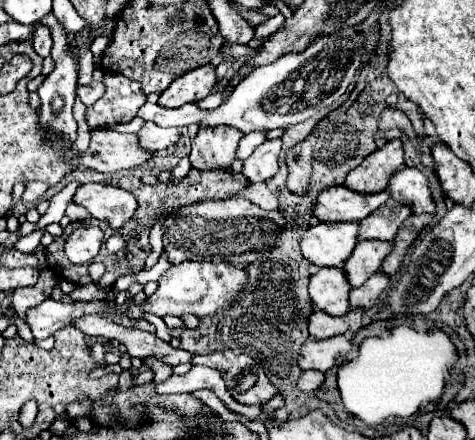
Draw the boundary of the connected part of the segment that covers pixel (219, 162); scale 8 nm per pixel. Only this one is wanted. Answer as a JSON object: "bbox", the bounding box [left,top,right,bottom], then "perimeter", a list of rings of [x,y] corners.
{"bbox":[189,126,243,170],"perimeter":[[[231,126],[201,128],[193,140],[193,148],[189,154],[191,166],[199,170],[229,168],[235,160],[241,138],[243,132]]]}

